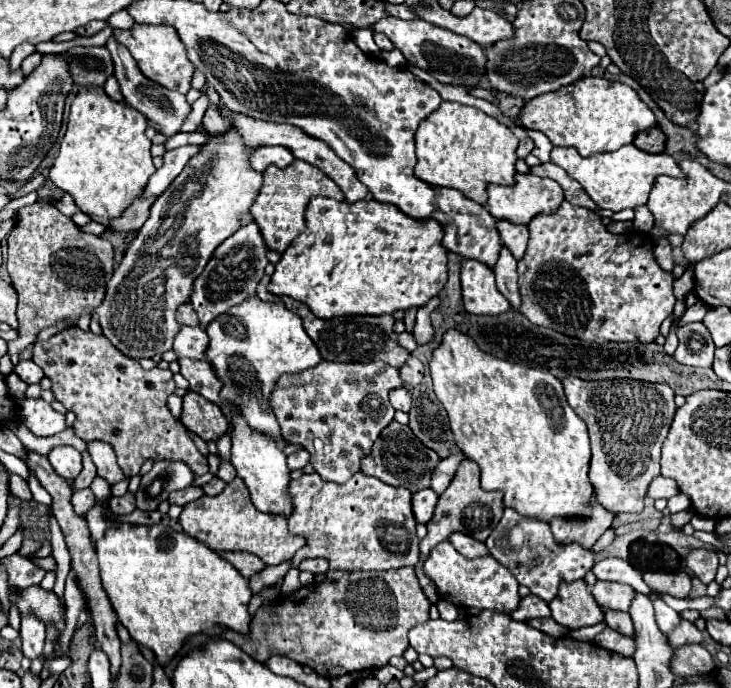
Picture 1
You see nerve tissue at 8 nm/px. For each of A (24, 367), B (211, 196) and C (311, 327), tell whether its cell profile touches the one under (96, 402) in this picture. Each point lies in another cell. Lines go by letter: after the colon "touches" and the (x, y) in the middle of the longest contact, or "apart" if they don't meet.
A: touches (39, 366)
B: touches (117, 348)
C: apart

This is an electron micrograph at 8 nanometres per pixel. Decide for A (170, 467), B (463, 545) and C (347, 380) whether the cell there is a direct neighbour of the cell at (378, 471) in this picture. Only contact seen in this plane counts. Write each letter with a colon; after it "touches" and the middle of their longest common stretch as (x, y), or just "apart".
A: apart
B: apart
C: touches (373, 444)

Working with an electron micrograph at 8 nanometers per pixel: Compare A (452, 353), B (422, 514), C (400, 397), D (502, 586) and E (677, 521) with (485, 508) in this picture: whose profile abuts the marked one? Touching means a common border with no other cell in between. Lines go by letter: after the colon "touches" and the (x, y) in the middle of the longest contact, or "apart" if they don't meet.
A: touches (479, 481)
B: touches (434, 510)
C: apart
D: touches (434, 546)
E: apart

